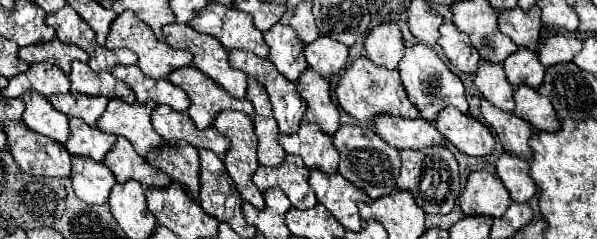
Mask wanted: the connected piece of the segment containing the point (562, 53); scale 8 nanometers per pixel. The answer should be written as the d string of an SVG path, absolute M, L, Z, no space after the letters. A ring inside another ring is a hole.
M555 34L539 44L539 60L545 68L549 68L557 62L571 62L579 50L581 50L581 40L577 36Z

